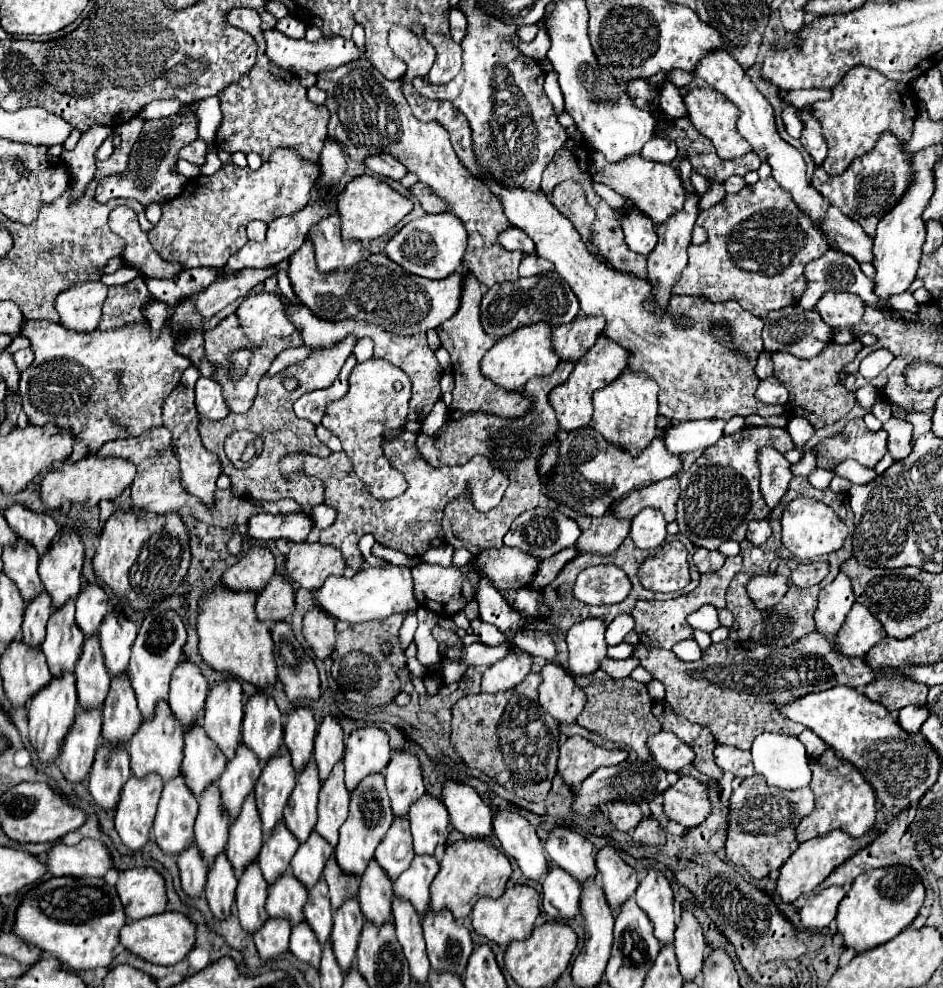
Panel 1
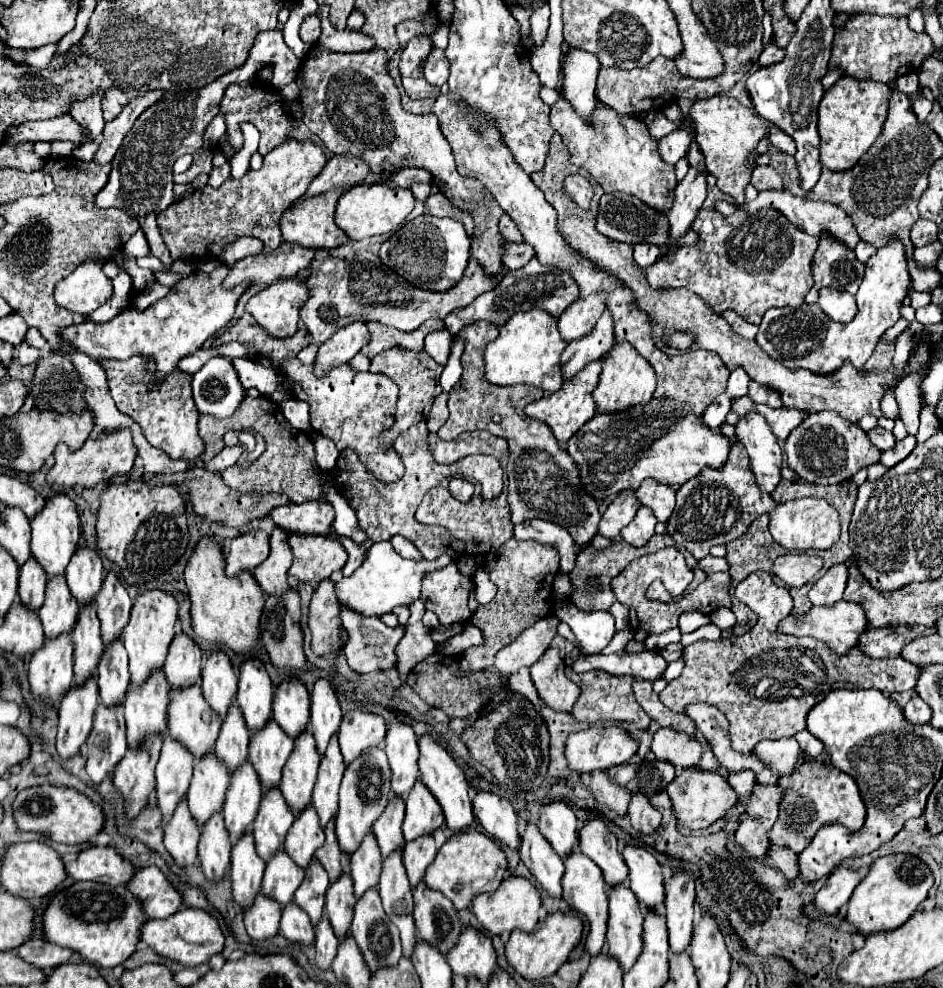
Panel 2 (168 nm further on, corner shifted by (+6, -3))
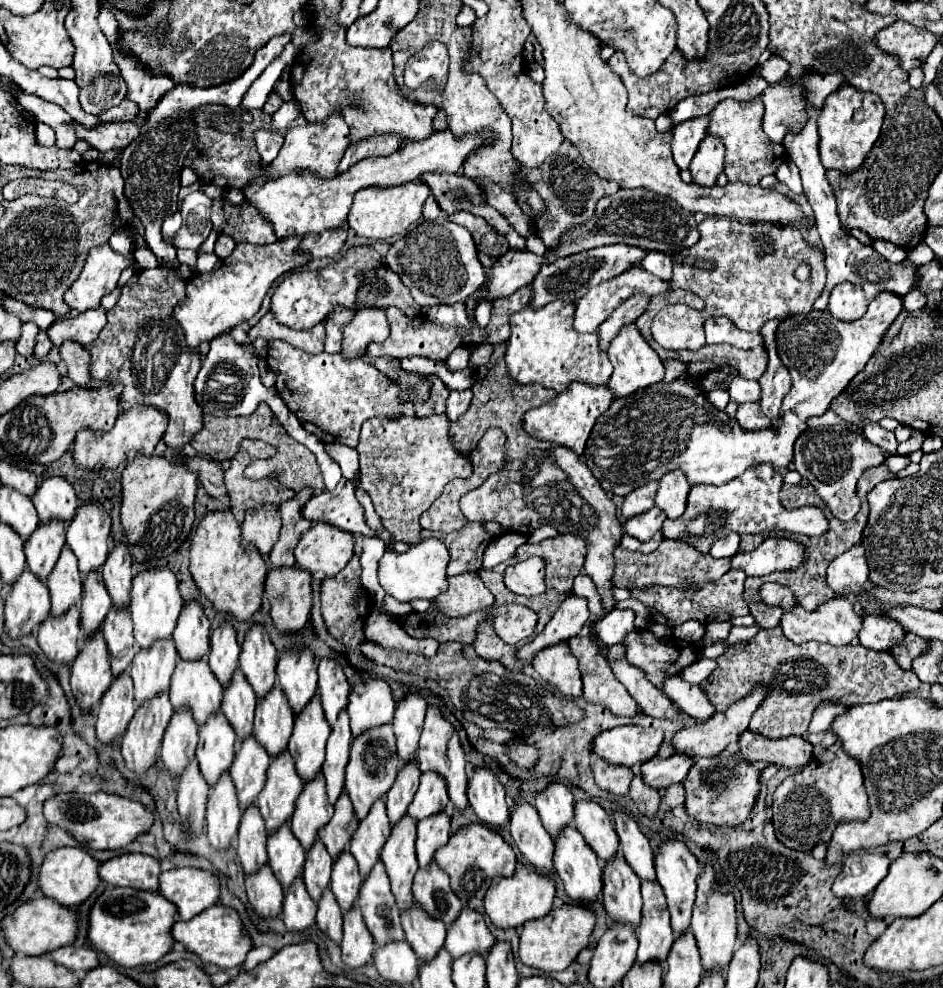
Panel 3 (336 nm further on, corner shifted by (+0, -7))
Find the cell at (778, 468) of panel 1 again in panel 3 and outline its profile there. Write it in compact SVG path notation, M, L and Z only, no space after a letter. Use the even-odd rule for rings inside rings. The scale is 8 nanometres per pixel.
M751 402L751 404L739 404L739 410L737 410L737 422L743 430L763 430L763 428L771 428L771 420L767 420L767 416L763 416L761 408L757 402Z

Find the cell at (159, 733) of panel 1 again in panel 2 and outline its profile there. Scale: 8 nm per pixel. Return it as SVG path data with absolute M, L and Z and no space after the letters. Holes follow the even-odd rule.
M155 668L149 678L139 686L129 684L123 706L127 720L127 744L131 748L141 746L149 732L167 732L167 694L169 684L161 668Z

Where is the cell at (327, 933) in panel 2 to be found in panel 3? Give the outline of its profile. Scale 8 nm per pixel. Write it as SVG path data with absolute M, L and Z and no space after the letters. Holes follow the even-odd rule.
M327 888L321 902L317 904L317 926L319 930L329 936L335 944L341 944L341 938L343 938L343 914L341 914L341 908L333 896L333 892Z

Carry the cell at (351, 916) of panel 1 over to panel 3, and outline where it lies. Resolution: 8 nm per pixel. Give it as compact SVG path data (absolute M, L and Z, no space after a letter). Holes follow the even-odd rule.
M343 852L339 856L339 860L335 860L333 876L331 876L331 890L343 912L349 912L349 908L355 906L361 884L363 884L363 880L357 872L355 858L349 852Z

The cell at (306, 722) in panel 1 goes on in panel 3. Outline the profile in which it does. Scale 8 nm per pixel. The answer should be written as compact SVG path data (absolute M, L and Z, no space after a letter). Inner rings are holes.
M307 648L285 652L277 664L277 682L297 716L317 692L317 668L313 654Z

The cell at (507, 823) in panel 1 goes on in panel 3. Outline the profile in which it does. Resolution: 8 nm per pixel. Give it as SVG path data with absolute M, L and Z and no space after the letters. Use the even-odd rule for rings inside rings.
M475 768L469 780L467 798L485 826L499 830L509 822L511 806L507 802L505 788L493 772L485 768Z

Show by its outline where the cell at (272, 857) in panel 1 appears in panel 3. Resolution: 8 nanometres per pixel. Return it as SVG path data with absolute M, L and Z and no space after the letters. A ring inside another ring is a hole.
M289 752L275 758L267 770L267 782L257 798L257 806L265 820L267 834L275 834L279 826L291 820L295 812L295 798L303 792L303 782L295 772Z

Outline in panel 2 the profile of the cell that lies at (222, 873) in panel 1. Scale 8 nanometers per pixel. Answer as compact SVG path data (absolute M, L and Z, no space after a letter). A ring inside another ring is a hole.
M215 812L201 828L199 840L199 860L201 868L211 882L219 882L229 868L231 856L231 838L223 824L223 814Z

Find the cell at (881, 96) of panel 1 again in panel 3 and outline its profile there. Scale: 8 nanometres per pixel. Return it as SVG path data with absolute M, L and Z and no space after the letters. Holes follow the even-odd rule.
M843 84L837 92L827 96L823 112L817 120L819 124L819 154L825 168L835 168L839 172L853 172L857 170L869 150L873 148L875 140L879 138L881 126L885 116L885 104L873 96L871 92L861 92L851 84Z

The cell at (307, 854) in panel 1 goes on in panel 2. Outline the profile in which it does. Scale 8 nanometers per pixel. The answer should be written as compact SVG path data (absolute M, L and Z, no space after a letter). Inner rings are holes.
M309 804L289 828L283 848L301 868L307 868L315 850L321 848L323 842L325 836L323 836L323 826L319 822L319 814L315 812L313 804Z

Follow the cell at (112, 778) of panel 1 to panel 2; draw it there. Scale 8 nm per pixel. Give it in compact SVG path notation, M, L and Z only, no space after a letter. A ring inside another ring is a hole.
M99 704L95 710L93 730L87 738L87 774L91 776L91 782L99 784L107 774L111 774L125 750L123 704Z

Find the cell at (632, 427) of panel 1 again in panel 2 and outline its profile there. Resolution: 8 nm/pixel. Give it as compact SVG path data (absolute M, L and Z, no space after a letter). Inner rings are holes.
M615 342L603 358L603 372L593 392L597 412L621 412L625 408L631 408L633 404L647 404L653 392L655 392L653 366L629 342Z

